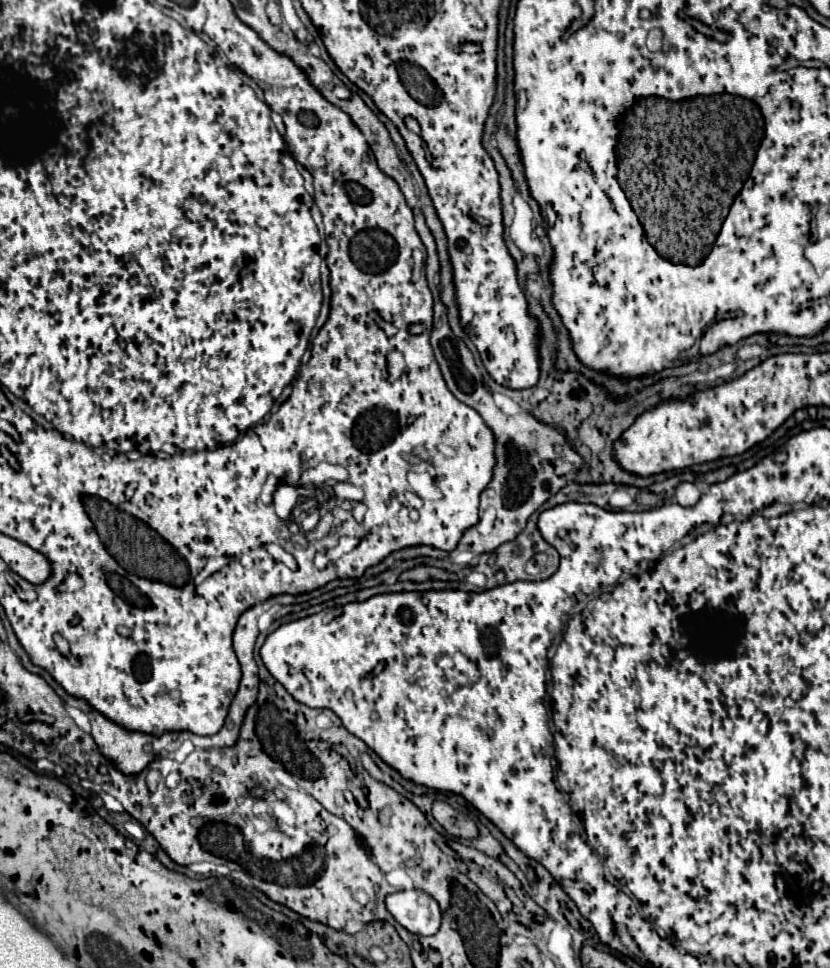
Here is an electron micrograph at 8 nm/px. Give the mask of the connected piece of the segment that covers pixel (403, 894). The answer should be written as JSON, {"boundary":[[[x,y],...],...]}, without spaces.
{"boundary":[[[401,890],[385,898],[391,916],[409,932],[431,936],[441,926],[441,908],[433,896],[423,890]]]}

